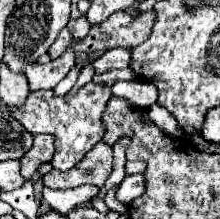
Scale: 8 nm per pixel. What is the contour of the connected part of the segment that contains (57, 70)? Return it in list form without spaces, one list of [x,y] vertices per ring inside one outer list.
[[[64,52],[60,58],[48,64],[28,64],[24,74],[30,82],[30,90],[50,90],[54,88],[72,68],[74,68],[74,52]]]

